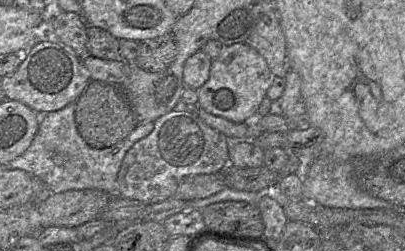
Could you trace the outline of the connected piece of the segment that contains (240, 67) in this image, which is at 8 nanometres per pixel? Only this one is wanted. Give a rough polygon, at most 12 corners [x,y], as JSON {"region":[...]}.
{"region":[[245,43],[223,46],[197,107],[252,121],[274,77]]}

